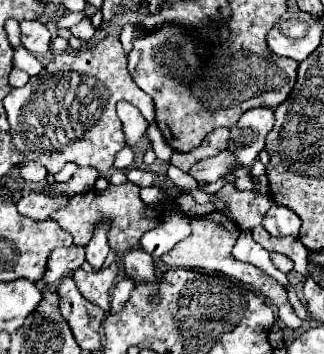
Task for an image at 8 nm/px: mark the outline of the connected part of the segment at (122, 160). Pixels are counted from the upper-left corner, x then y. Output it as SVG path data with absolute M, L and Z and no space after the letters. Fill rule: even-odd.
M126 144L124 148L116 154L114 167L121 170L129 168L134 162L134 154L132 147Z

